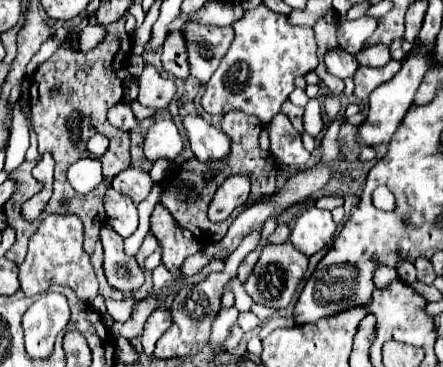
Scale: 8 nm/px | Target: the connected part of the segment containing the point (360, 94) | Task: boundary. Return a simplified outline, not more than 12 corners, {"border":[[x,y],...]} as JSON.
{"border":[[402,61],[380,69],[360,67],[354,97],[366,101],[372,89],[390,81]]}

